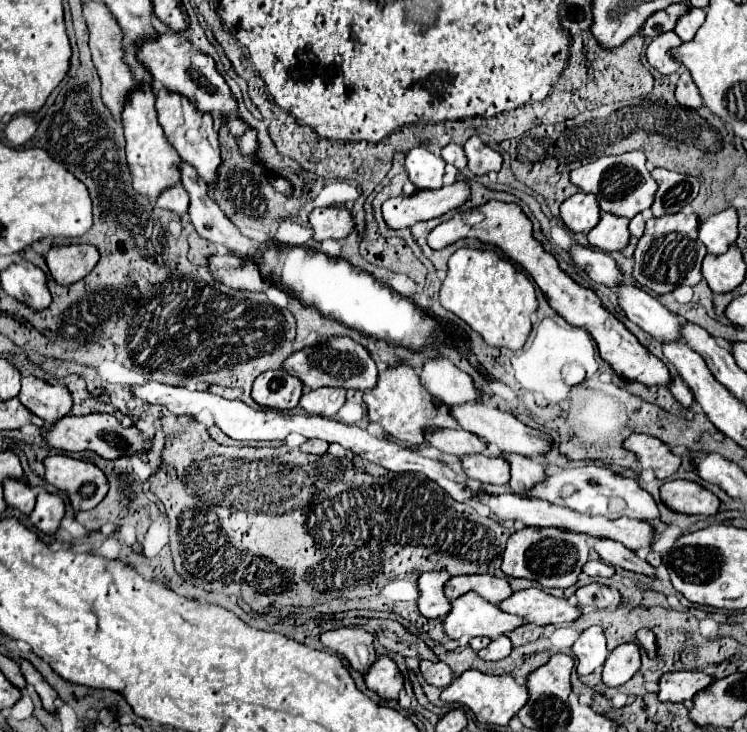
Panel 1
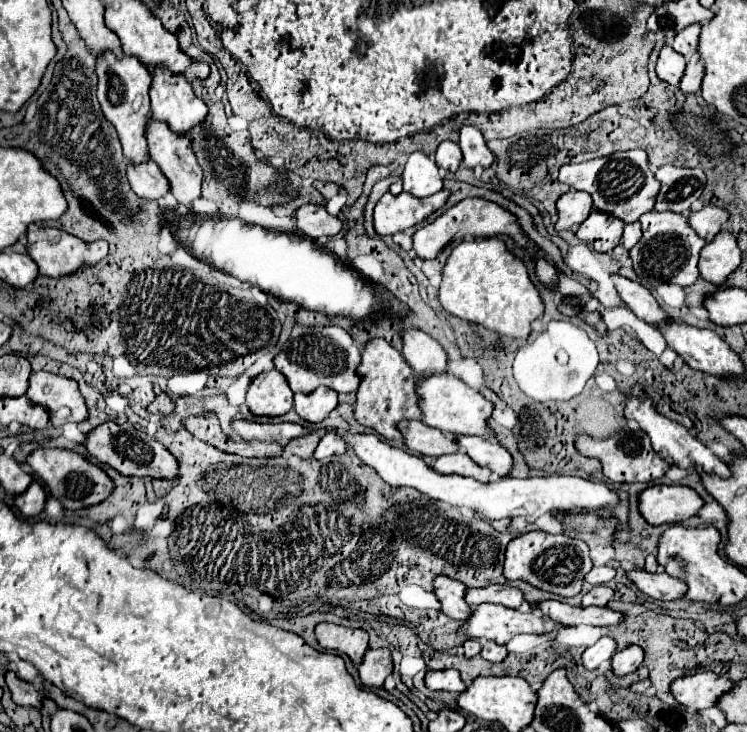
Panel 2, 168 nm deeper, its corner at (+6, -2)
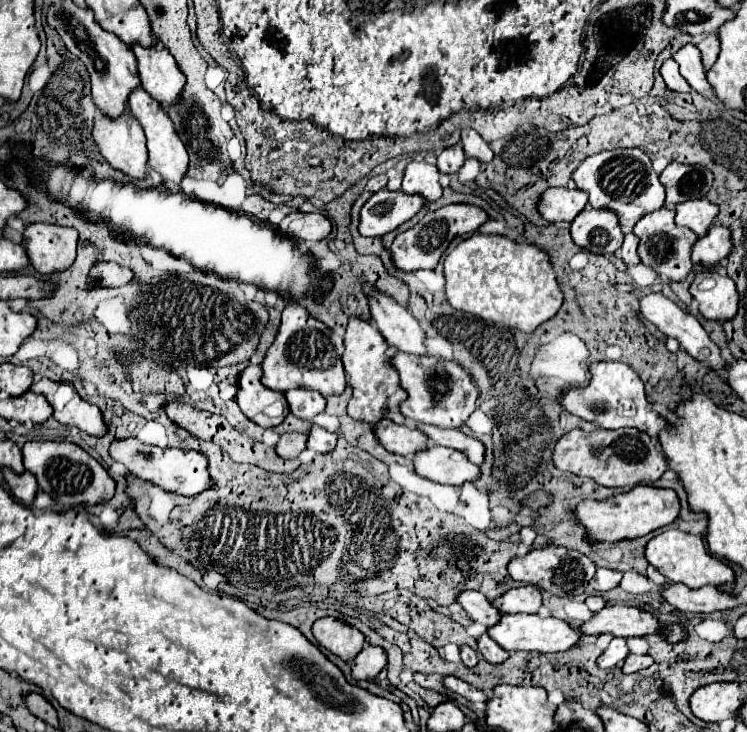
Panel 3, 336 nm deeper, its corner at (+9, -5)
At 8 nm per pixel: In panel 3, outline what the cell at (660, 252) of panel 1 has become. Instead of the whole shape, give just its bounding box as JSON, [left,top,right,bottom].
[632,206,698,282]

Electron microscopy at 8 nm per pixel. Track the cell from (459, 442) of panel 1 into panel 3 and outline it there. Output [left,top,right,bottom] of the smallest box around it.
[372,420,428,456]

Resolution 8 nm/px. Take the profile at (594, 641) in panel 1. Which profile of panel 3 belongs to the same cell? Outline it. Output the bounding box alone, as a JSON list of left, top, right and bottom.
[598,638,628,668]

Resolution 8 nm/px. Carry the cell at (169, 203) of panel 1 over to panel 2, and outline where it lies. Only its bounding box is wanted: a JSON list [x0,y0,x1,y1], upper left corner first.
[127,161,171,201]

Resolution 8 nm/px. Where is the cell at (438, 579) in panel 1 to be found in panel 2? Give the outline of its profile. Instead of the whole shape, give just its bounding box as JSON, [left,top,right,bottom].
[433,575,469,619]

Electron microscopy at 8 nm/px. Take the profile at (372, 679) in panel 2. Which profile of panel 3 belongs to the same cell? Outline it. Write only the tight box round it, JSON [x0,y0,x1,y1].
[352,644,386,680]

